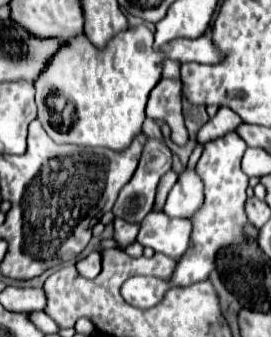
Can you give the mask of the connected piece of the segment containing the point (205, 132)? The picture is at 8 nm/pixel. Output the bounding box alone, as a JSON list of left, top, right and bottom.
[198,106,242,144]

